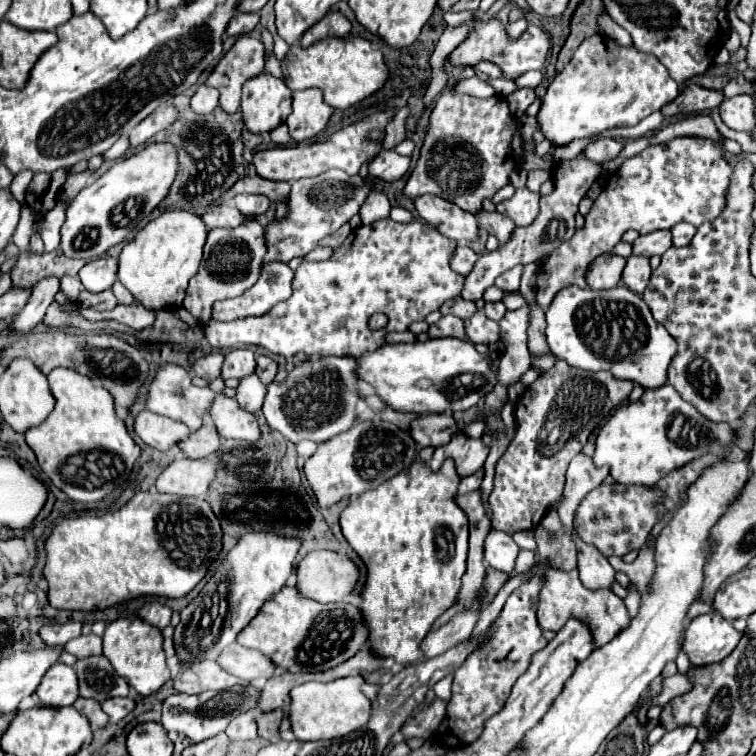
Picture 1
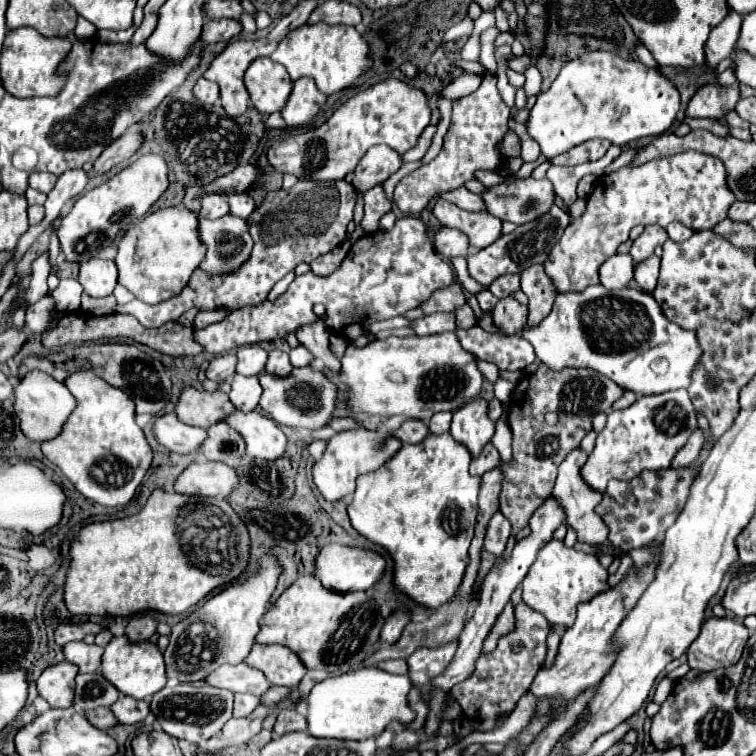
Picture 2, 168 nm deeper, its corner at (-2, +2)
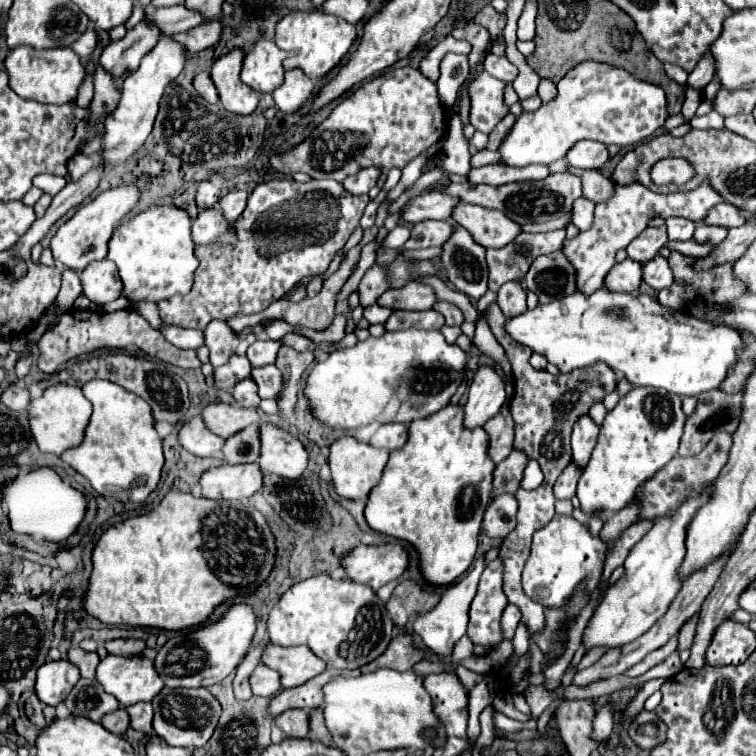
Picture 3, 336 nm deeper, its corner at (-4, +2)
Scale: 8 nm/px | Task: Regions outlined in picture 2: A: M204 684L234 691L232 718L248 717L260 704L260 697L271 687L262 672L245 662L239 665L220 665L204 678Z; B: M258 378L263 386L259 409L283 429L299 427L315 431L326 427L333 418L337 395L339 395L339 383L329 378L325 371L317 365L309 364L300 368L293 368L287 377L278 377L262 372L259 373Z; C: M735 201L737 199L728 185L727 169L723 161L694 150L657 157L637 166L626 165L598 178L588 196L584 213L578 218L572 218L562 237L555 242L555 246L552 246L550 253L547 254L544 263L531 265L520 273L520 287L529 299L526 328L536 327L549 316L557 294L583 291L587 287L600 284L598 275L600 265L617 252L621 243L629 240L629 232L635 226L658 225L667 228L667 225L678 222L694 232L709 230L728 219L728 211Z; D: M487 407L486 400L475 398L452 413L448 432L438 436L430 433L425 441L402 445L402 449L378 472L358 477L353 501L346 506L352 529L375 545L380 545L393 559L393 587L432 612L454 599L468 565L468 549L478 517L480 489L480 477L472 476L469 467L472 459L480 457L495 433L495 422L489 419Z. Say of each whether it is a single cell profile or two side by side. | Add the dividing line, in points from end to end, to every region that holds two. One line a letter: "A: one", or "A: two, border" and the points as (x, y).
A: two, border (234, 694), (236, 692), (252, 693), (259, 698)
B: one
C: two, border (543, 264), (543, 272), (550, 281), (551, 287), (557, 293)
D: two, border (448, 432), (468, 450), (472, 458)

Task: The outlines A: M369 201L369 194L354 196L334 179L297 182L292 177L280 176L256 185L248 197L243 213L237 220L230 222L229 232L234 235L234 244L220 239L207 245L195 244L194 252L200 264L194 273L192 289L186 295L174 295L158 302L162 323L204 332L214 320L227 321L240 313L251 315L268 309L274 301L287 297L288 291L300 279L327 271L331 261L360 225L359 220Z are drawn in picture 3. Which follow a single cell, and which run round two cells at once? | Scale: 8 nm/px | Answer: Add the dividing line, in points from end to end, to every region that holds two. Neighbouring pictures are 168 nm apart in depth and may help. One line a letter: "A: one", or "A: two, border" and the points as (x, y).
A: one

